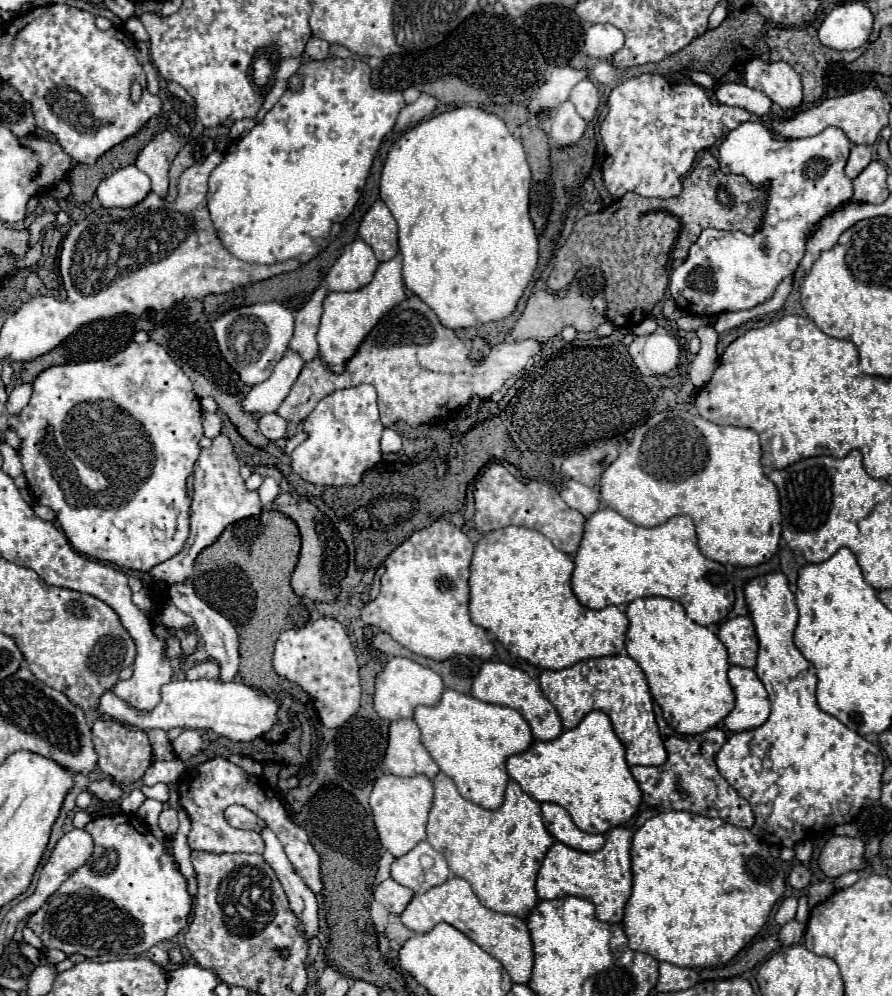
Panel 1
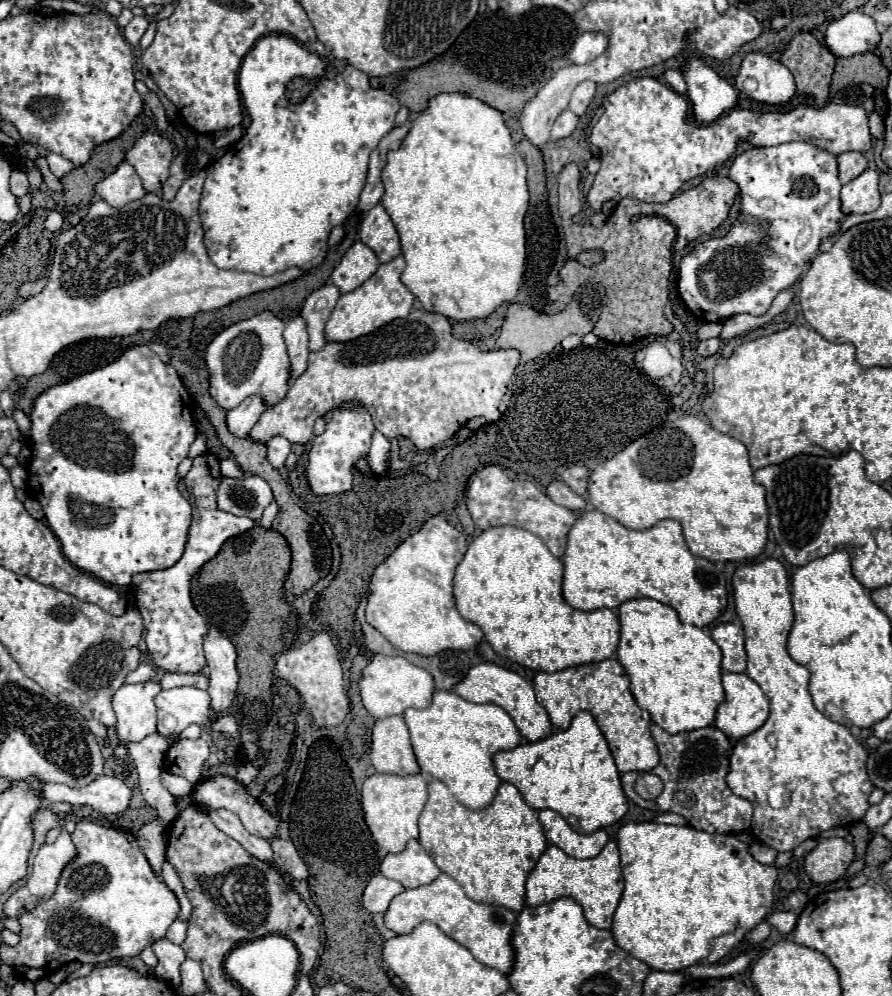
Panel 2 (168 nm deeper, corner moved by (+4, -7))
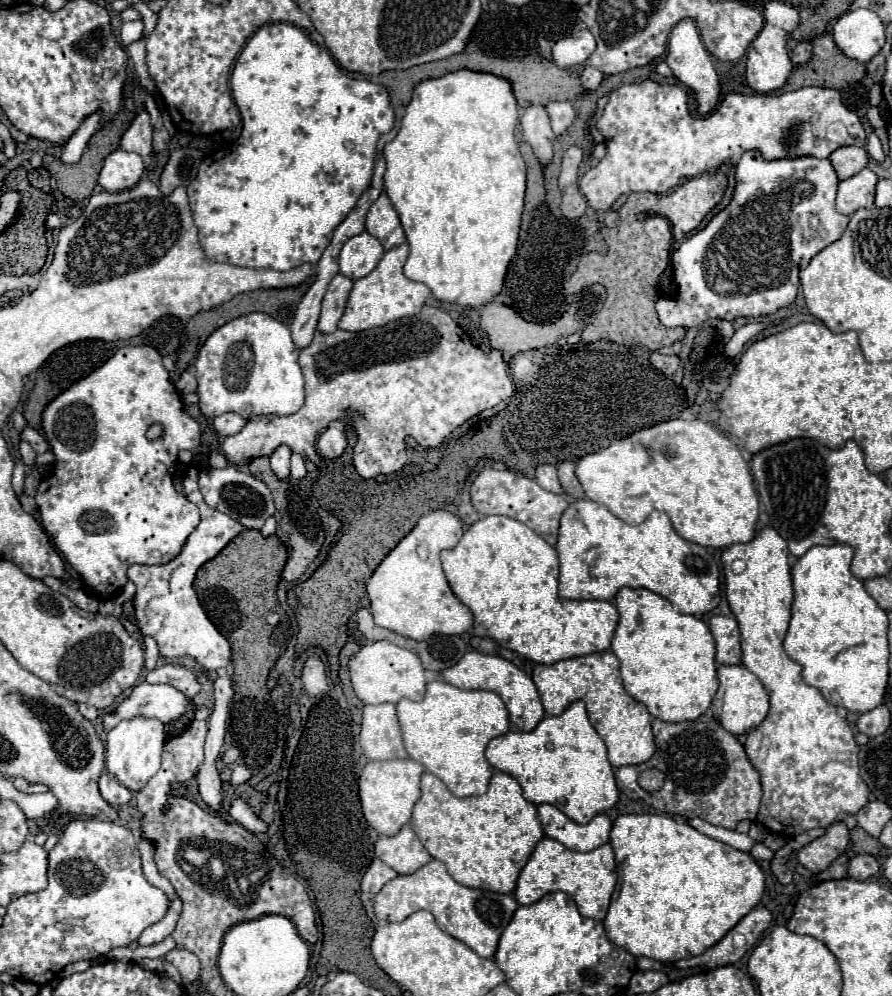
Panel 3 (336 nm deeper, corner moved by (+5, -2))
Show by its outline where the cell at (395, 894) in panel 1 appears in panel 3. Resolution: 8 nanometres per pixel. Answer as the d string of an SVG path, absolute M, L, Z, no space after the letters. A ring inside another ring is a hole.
M373 858L371 866L367 868L367 872L365 872L363 880L361 880L361 890L377 894L383 888L383 884L389 882L389 880L393 880L395 876L397 876L397 872L391 866L387 866L385 862L381 862L379 858Z

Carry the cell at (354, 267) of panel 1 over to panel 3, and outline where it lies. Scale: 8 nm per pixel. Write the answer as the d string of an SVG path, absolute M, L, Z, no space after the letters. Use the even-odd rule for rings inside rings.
M367 232L357 234L349 238L341 250L341 256L339 256L341 270L339 272L351 280L359 280L367 276L379 264L383 254L385 250L375 236Z

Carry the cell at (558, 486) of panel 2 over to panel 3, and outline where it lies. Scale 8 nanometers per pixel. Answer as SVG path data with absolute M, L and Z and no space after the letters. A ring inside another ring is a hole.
M537 466L535 468L535 480L541 488L555 492L555 494L561 494L561 484L559 484L555 466Z

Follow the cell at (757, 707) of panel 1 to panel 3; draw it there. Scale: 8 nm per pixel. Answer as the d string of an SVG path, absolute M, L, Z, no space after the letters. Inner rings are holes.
M741 664L719 666L717 676L719 676L719 690L711 704L711 714L717 718L717 722L731 734L747 734L753 728L757 728L765 720L769 710L769 694L759 682L759 678Z

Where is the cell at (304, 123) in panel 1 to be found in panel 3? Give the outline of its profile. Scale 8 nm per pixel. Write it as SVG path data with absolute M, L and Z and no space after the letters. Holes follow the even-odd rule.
M289 22L265 24L251 36L251 40L245 44L245 48L239 54L235 68L231 72L231 92L233 92L233 100L235 100L235 104L241 112L241 118L243 118L243 130L241 130L239 142L235 146L235 150L231 150L227 156L217 160L217 164L211 166L211 170L209 170L209 164L203 164L197 178L187 186L193 220L195 220L195 226L199 228L201 248L205 250L207 258L213 262L223 262L223 264L231 264L231 266L245 266L245 268L271 268L271 270L287 272L287 270L301 266L305 262L315 264L321 258L323 250L329 246L333 230L345 220L345 216L357 204L359 196L371 184L377 140L383 134L387 134L395 124L395 114L393 114L391 104L389 104L389 94L379 84L373 84L369 80L361 80L361 78L345 76L343 70L335 64L335 60L329 56L327 50L319 48L301 28L297 28L295 24L289 24Z

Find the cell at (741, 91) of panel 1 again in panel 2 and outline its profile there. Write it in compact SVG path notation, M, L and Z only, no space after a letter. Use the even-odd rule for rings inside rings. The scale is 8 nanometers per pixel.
M690 59L684 69L692 113L700 123L712 123L738 103L736 89L716 75L702 59Z

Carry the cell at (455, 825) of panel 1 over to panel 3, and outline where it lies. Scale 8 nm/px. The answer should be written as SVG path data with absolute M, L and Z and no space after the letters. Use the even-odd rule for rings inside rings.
M495 772L489 790L481 796L457 798L433 774L421 776L421 798L413 808L411 826L427 852L447 866L447 872L463 886L511 894L517 876L527 864L535 844L543 838L537 806L523 798L515 778Z

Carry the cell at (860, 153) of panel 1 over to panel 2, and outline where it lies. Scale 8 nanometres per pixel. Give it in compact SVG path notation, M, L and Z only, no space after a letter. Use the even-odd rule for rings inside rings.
M848 151L838 157L838 171L840 171L840 183L846 185L854 177L858 177L868 167L866 157L858 151Z

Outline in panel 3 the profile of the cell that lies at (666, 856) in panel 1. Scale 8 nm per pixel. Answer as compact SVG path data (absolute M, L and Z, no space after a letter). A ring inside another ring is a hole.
M625 814L613 822L611 848L617 864L617 886L603 920L607 938L631 952L659 962L677 962L703 954L717 944L749 910L757 906L765 890L765 874L751 854L713 840L683 820L669 814Z

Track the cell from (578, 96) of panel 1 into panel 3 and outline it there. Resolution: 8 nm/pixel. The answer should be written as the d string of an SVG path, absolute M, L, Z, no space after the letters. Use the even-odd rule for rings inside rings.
M583 66L583 72L581 72L579 78L581 78L581 82L583 82L583 86L587 90L595 90L601 84L603 74L597 68L593 68L593 66Z

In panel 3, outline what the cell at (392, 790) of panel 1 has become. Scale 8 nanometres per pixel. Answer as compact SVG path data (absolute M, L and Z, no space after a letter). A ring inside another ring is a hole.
M397 758L385 762L367 762L359 776L359 796L365 820L383 836L393 836L403 824L411 822L411 810L421 796L419 780L423 766L411 758Z

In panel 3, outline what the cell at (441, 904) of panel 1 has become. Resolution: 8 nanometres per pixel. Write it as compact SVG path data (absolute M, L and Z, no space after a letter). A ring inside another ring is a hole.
M431 860L427 866L421 866L413 874L403 874L387 882L379 894L375 894L373 904L375 916L385 922L403 922L417 910L429 910L443 932L467 944L481 958L493 958L499 936L519 906L511 894L475 890L455 882L449 876L445 864L439 860Z

